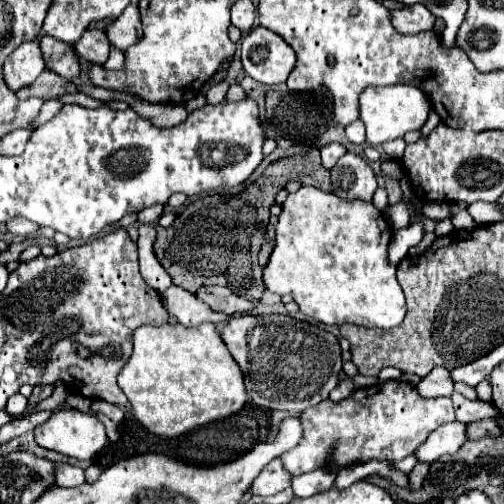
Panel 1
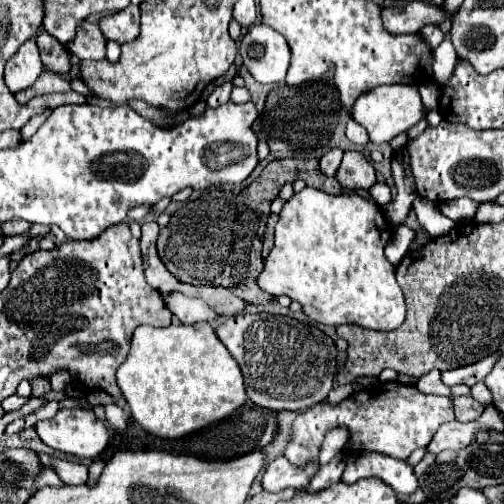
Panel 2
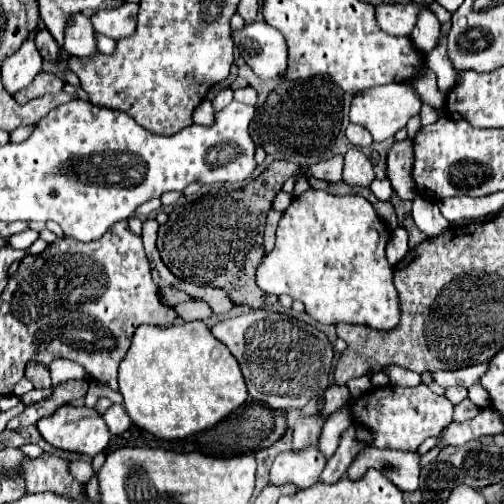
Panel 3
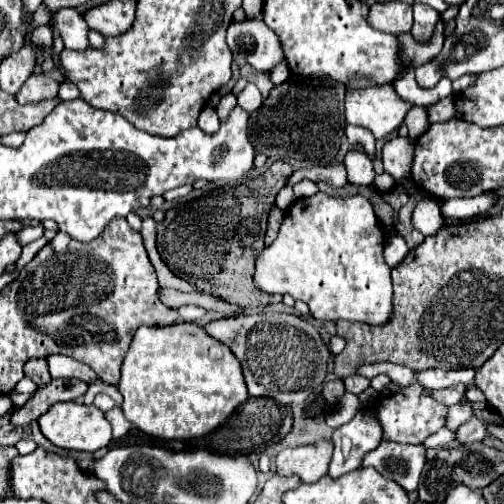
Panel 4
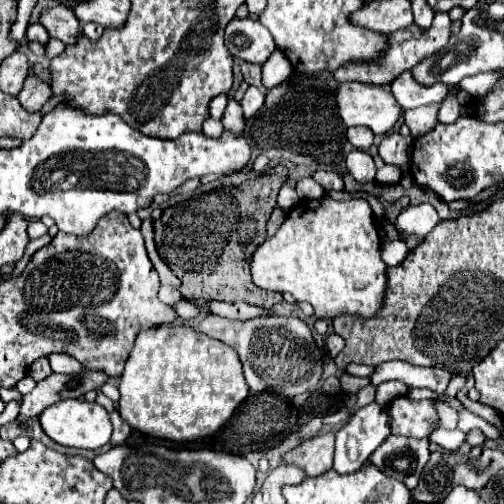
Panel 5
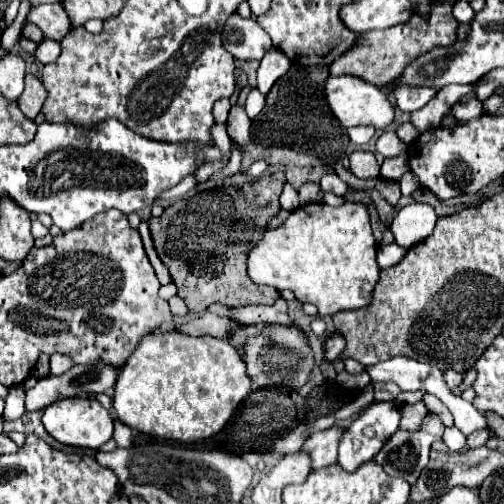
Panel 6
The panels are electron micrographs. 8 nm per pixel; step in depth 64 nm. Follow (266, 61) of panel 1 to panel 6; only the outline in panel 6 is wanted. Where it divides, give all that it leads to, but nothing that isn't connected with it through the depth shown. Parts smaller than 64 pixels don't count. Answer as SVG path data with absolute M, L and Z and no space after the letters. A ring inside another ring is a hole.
M232 14L222 28L224 48L238 60L262 60L272 48L272 40L254 18Z

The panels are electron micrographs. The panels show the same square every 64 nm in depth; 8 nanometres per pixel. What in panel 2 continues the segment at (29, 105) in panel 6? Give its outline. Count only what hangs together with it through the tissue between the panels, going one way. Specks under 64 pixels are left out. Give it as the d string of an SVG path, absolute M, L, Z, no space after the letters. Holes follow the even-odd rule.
M44 70L44 72L40 74L40 78L38 78L30 88L22 90L20 94L16 94L16 100L18 100L20 104L24 104L24 102L28 102L28 100L34 98L34 96L52 94L52 92L70 92L70 90L72 90L72 88L70 88L70 82L68 82L66 78L62 78L62 76L54 74L54 72Z

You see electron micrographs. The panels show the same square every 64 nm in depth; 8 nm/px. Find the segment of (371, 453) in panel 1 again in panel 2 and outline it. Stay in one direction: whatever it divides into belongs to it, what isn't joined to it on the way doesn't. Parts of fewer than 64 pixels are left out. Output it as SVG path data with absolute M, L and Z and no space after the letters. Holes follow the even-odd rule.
M378 382L354 392L350 398L342 400L336 406L322 402L300 412L298 418L294 420L294 438L288 444L284 456L290 460L290 464L298 468L316 462L326 432L336 426L346 426L348 428L348 442L344 448L346 454L378 452L384 456L406 460L416 448L424 448L432 440L440 424L450 422L452 418L454 418L452 398L448 396L428 396L414 388L412 384Z

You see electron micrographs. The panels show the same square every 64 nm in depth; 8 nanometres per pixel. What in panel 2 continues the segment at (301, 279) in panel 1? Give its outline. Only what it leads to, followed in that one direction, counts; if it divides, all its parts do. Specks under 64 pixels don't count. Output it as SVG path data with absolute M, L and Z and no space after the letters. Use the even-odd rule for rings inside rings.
M306 186L286 200L280 220L276 224L276 242L264 260L264 270L258 276L258 284L272 296L286 294L302 304L308 318L326 324L358 324L372 330L394 330L404 322L406 304L402 288L394 278L394 266L385 256L385 247L392 237L392 228L384 213L376 204L362 196L340 194L332 196L322 190Z

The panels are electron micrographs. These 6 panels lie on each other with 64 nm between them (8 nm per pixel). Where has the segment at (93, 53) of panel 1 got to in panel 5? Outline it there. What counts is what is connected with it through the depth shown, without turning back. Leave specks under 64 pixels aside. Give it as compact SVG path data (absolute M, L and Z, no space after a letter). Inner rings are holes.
M60 4L52 10L44 10L40 14L40 24L44 24L44 28L52 34L52 38L62 40L64 44L76 44L82 32L78 18L66 4Z

